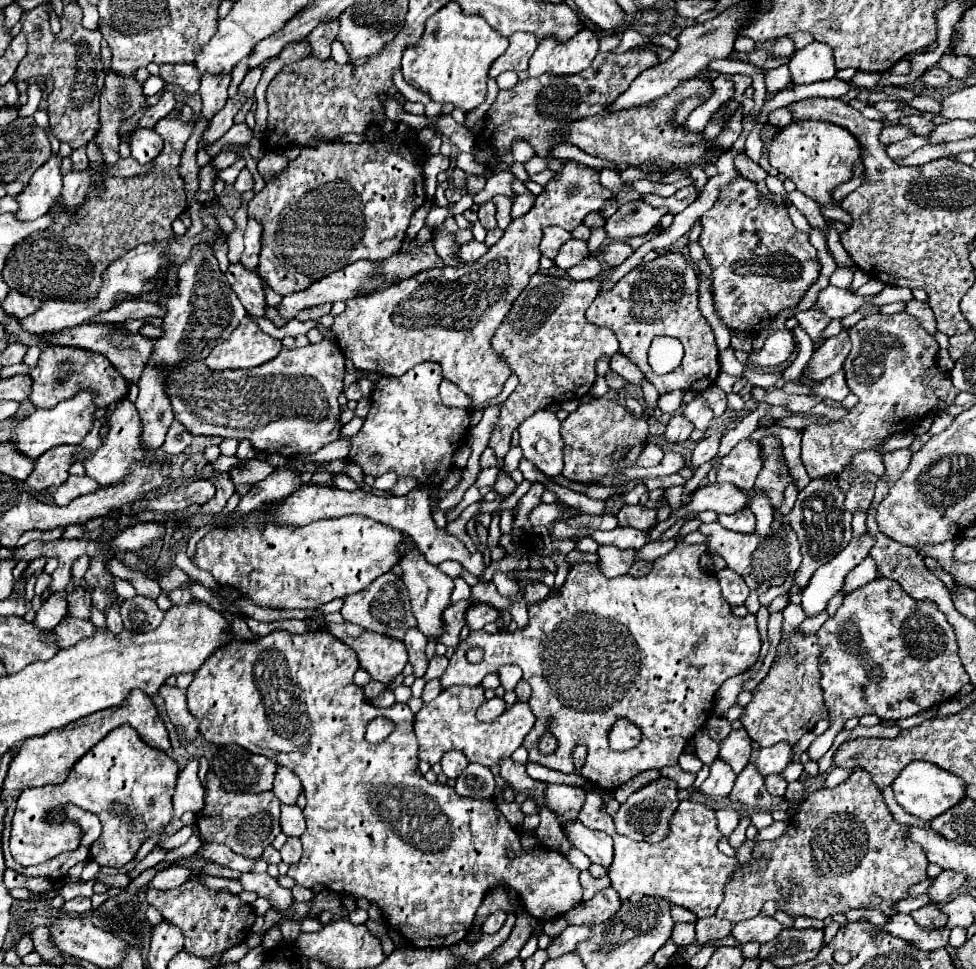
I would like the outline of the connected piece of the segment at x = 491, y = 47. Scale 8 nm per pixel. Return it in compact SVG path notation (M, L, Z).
M450 1L426 21L420 43L404 51L402 75L408 85L418 87L432 101L472 111L486 101L488 69L506 49L508 39L496 33L480 15L464 15L460 5Z

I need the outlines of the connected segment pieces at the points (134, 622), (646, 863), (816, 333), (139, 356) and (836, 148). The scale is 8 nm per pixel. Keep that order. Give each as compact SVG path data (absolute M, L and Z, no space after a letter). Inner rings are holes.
M136 595L134 599L124 601L120 615L124 619L124 629L136 631L136 633L146 633L146 631L156 629L164 617L156 601L142 595Z
M590 791L586 795L586 803L578 815L578 819L590 827L608 833L614 839L614 859L608 867L608 877L612 887L620 893L622 901L628 901L632 893L662 897L674 905L686 907L696 913L700 919L710 917L716 913L718 905L724 897L724 887L736 871L742 869L738 859L726 857L718 849L718 827L716 827L716 813L714 809L706 807L704 803L694 801L680 801L678 809L674 811L668 823L668 835L660 843L646 843L646 841L632 841L616 833L614 819L608 813L600 811L602 807L602 793Z
M808 309L808 311L802 311L802 313L796 313L796 319L800 323L800 327L804 327L804 331L808 333L808 337L818 343L822 339L822 331L828 327L830 319L816 311L816 309Z
M82 323L72 329L62 329L60 333L54 333L48 337L52 345L70 345L70 347L80 347L80 349L92 349L96 353L102 353L110 359L110 363L118 369L122 377L128 381L138 381L150 353L152 353L152 341L148 337L142 337L140 333L124 333L116 325L90 325Z
M804 119L780 129L770 147L770 165L792 179L796 183L796 189L814 199L818 205L840 205L840 201L832 197L832 191L854 177L854 165L862 161L860 149L860 143L848 129L826 121Z

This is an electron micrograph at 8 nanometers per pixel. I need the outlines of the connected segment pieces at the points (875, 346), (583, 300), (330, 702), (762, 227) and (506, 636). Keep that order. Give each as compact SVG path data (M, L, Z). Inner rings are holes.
M906 311L894 315L870 313L846 331L852 341L852 351L842 369L850 391L854 391L860 401L844 419L834 421L832 425L810 425L804 429L802 463L812 479L818 477L818 471L840 473L854 453L876 449L878 441L914 429L938 401L948 407L958 395L952 381L946 381L948 375L943 375L936 365L936 339Z
M536 273L496 331L492 347L506 359L512 373L520 377L518 387L500 409L500 421L496 423L488 443L498 459L504 459L510 449L514 429L526 417L546 409L548 405L560 405L562 401L582 399L588 395L596 379L594 367L598 359L612 357L618 351L616 335L610 329L600 329L588 323L584 317L588 305L600 293L600 279L602 277L592 281L572 281Z
M318 629L318 631L310 631L304 635L290 635L288 631L272 631L266 637L258 637L258 639L232 639L226 645L222 645L220 649L216 649L216 653L212 653L204 665L196 671L194 681L190 683L186 697L188 697L188 711L200 721L200 733L206 741L216 743L216 745L228 745L228 743L236 743L240 747L244 747L250 753L260 753L266 755L268 759L276 761L276 765L284 765L288 769L292 769L302 785L304 785L304 793L306 793L306 807L304 807L304 815L306 815L306 831L300 837L302 845L304 845L304 853L302 859L296 865L290 865L288 869L288 877L292 877L298 885L304 887L312 887L316 883L336 891L336 893L346 893L346 895L354 895L354 897L364 897L370 903L374 903L376 907L382 909L382 915L386 919L386 923L394 929L398 929L408 941L412 941L416 947L450 947L456 945L458 941L462 941L474 921L476 909L482 903L482 897L498 883L506 883L506 887L512 887L522 905L526 907L528 913L532 913L536 919L540 921L550 921L558 915L564 915L566 911L570 911L574 905L578 905L582 901L582 887L578 881L580 869L576 869L562 853L556 853L552 849L534 849L530 853L524 853L520 847L520 835L516 829L510 827L510 823L504 819L504 815L496 809L492 799L468 799L468 797L460 797L454 787L450 785L442 785L442 783L428 783L420 771L418 771L418 741L416 735L412 731L412 721L414 721L414 713L410 711L410 707L406 703L394 703L390 707L376 707L372 705L366 697L364 697L364 689L354 685L352 675L358 669L358 657L352 651L352 647L344 645L342 641L336 641L336 637L332 637L332 633L328 633L326 629ZM374 717L386 717L392 719L396 723L396 729L378 745L372 745L364 739L364 731L368 721L372 721ZM508 849L514 849L516 857L510 859L506 853Z
M738 177L734 183L724 187L712 209L704 213L700 221L702 221L702 233L698 243L702 245L706 259L710 261L712 267L714 307L730 329L738 329L744 333L760 331L760 327L770 325L768 321L772 321L782 309L796 305L800 297L806 293L806 289L818 279L820 261L816 257L816 249L808 241L808 235L800 233L792 225L784 205L762 203L756 185L744 177Z
M678 541L678 545L668 555L654 561L652 571L642 577L622 575L610 579L600 571L598 563L588 563L584 573L580 565L574 565L568 573L568 579L556 593L546 595L540 603L528 605L528 625L524 629L516 629L514 633L470 631L468 639L460 641L456 647L446 673L440 677L442 689L450 685L478 685L488 671L496 671L506 663L518 665L524 673L524 681L528 681L532 687L528 705L536 715L536 723L524 739L530 761L548 769L572 773L576 771L572 751L576 745L584 745L588 755L578 771L604 791L618 789L646 769L676 765L684 745L688 745L694 733L702 729L706 719L712 715L714 695L720 685L726 679L750 669L758 661L760 653L756 615L738 619L730 613L728 603L720 597L720 585L716 577L700 571L698 567L698 559L704 551L704 543L686 545ZM470 645L480 645L484 649L484 659L476 665L468 663L464 657ZM620 717L632 719L632 723L642 729L644 737L638 747L628 751L610 749L608 731ZM544 731L550 731L556 737L556 755L540 755L538 745Z

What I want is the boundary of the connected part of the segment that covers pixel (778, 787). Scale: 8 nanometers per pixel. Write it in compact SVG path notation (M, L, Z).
M772 774L765 777L767 791L774 796L784 796L787 781L780 774Z

